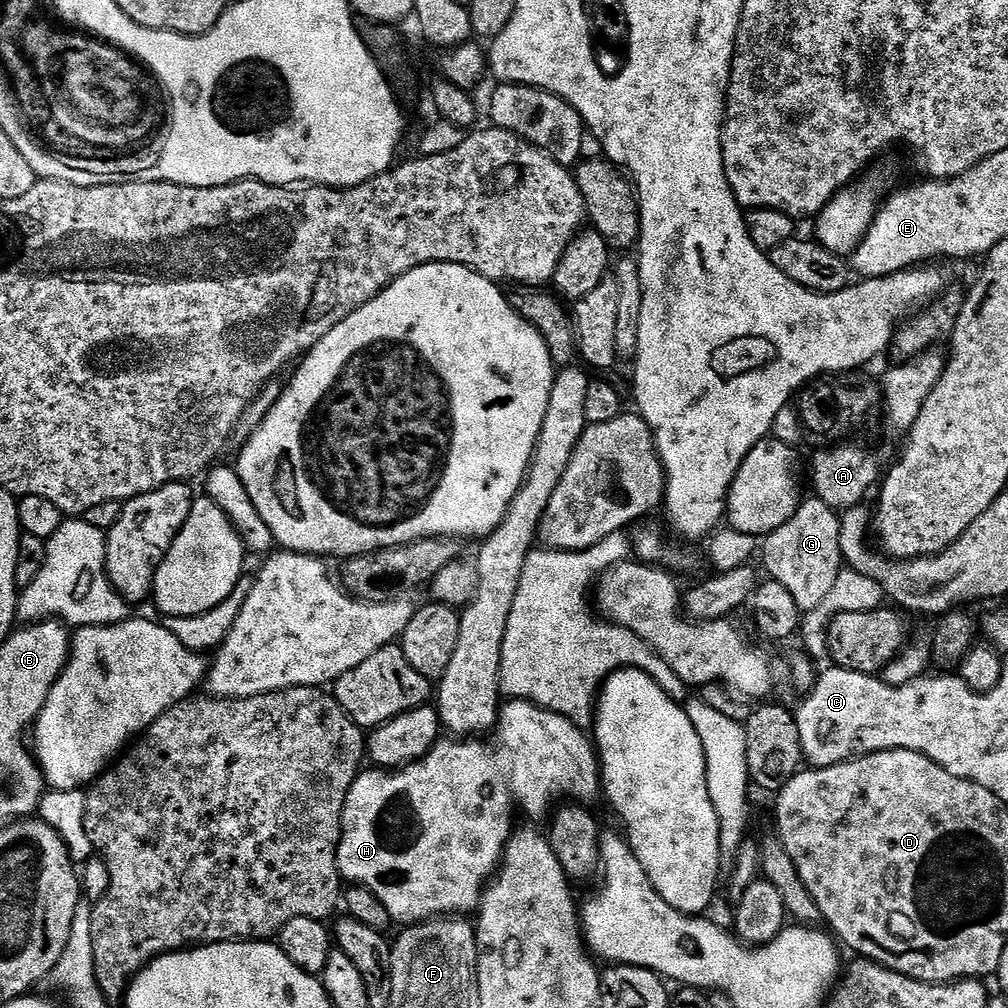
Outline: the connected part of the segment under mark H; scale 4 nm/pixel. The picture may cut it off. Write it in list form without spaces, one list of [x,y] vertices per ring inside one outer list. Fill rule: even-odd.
[[[509,699],[501,707],[500,719],[496,721],[494,729],[495,736],[496,741],[493,742],[492,748],[488,748],[487,742],[484,741],[487,739],[484,738],[468,738],[463,742],[456,738],[441,738],[424,755],[423,760],[415,760],[414,763],[405,764],[403,768],[395,770],[361,771],[360,775],[356,777],[356,781],[350,786],[350,794],[346,798],[344,807],[344,829],[340,832],[340,845],[336,851],[340,874],[349,885],[359,886],[365,888],[367,892],[373,892],[378,898],[378,902],[382,906],[386,906],[393,921],[401,920],[401,925],[411,926],[425,920],[443,917],[445,914],[468,914],[464,913],[468,911],[471,913],[479,905],[480,893],[484,891],[490,877],[499,868],[500,862],[504,858],[504,846],[514,831],[512,807],[521,808],[528,816],[540,816],[565,798],[571,798],[576,802],[592,802],[588,800],[594,799],[596,795],[598,797],[601,795],[602,769],[598,763],[597,749],[594,747],[589,733],[585,729],[579,728],[574,722],[570,722],[566,717],[540,708],[538,705],[530,703],[529,700]]]

